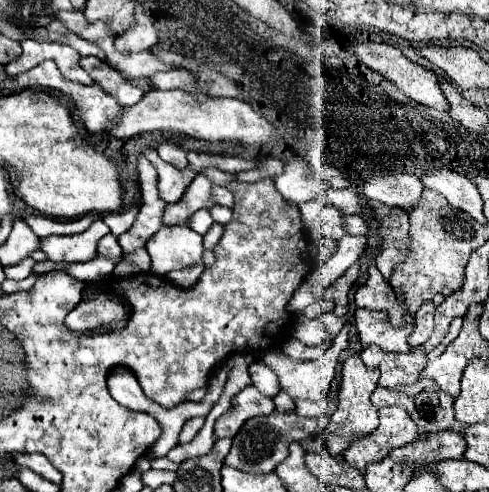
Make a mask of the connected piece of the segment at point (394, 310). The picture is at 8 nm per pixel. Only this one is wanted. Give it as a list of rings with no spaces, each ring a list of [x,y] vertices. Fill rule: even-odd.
[[[374,263],[368,267],[368,279],[356,289],[356,307],[372,311],[388,311],[390,321],[396,327],[402,327],[402,307],[398,307],[394,289],[380,275]]]

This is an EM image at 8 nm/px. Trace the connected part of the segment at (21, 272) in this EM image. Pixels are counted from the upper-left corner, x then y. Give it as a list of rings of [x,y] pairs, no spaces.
[[[26,259],[26,261],[20,261],[18,265],[11,265],[6,269],[6,277],[13,280],[22,280],[33,273],[32,268],[36,265],[34,259]]]

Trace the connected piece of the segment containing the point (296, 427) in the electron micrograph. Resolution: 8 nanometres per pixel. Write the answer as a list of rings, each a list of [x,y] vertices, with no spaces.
[[[274,411],[268,417],[254,417],[248,419],[238,435],[234,437],[232,449],[226,455],[224,463],[230,467],[236,467],[240,471],[254,471],[254,473],[270,473],[274,467],[288,455],[288,443],[306,439],[316,429],[316,419],[300,417],[296,411],[278,413]]]

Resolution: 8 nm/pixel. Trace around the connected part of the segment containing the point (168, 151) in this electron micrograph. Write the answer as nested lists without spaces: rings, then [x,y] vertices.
[[[168,141],[168,143],[162,143],[162,145],[158,147],[158,155],[160,155],[160,157],[166,161],[166,163],[170,163],[172,167],[184,169],[184,167],[188,165],[186,151],[184,151],[184,149],[180,149],[178,145],[174,145],[172,141]]]

